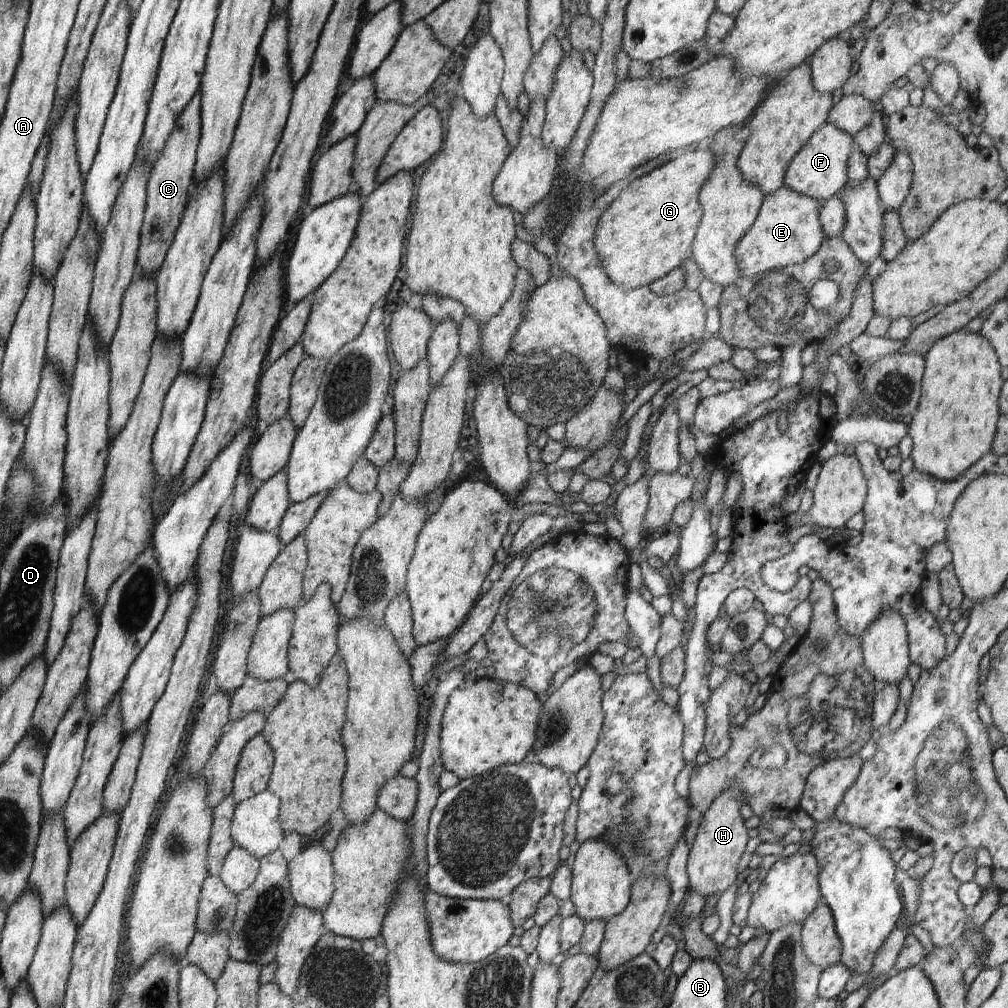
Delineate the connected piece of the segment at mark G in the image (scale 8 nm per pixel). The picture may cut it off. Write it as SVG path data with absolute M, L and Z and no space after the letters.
M696 147L687 148L679 158L623 187L619 196L601 214L594 233L594 246L602 260L602 268L613 283L635 289L648 286L674 269L683 268L684 260L693 256L692 245L703 213L698 200L699 190L715 164L715 156L708 148L704 151Z

